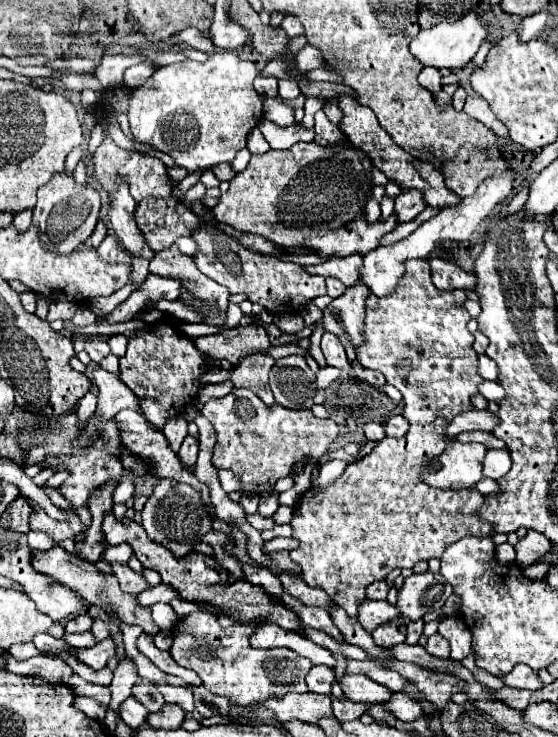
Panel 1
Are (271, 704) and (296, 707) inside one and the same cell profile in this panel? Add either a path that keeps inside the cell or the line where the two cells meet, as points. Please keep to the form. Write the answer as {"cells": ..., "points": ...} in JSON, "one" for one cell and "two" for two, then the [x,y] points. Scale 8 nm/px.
{"cells":"one","points":[[284,707]]}

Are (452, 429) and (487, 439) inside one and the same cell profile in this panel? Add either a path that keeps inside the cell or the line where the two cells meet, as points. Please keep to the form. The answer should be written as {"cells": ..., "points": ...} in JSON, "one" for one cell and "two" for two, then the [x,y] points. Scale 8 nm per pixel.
{"cells":"two","points":[[457,439],[457,436],[459,434],[468,431],[484,430],[485,432],[493,433]]}

